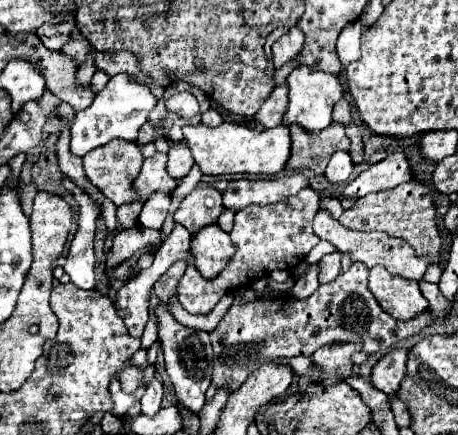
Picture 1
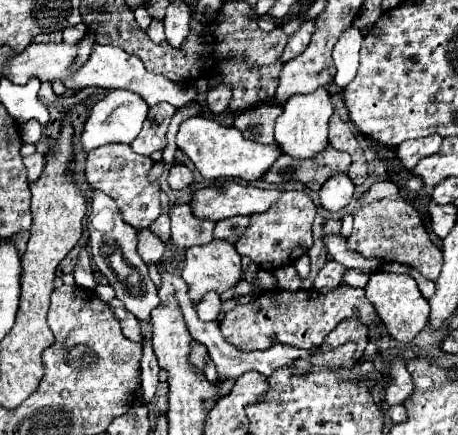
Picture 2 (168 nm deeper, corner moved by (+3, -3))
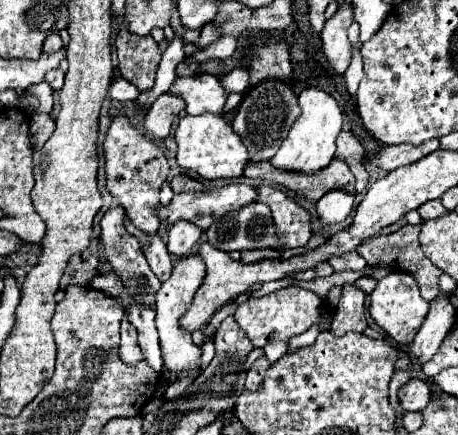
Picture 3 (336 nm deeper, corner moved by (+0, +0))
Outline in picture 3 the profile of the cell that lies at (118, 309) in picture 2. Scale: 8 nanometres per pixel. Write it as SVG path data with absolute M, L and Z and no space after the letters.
M127 318L121 322L119 358L121 358L125 364L129 364L129 366L135 366L139 360L145 360L139 344L137 344L137 330L135 330L133 324L129 324Z

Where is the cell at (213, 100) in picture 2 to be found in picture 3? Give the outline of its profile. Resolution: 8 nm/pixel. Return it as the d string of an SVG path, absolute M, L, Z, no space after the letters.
M245 68L231 70L225 76L225 88L229 94L231 92L245 92L249 88L249 70L245 70Z

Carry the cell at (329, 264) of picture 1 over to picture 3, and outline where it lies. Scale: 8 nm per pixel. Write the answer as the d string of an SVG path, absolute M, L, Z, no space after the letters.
M351 252L351 254L345 254L345 256L331 258L329 264L333 266L335 272L341 272L341 270L363 270L363 268L367 266L367 262L365 262L357 252Z

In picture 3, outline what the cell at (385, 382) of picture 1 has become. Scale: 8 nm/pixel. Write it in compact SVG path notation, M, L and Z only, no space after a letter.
M409 380L399 390L399 402L405 412L421 412L429 400L429 386L423 380Z

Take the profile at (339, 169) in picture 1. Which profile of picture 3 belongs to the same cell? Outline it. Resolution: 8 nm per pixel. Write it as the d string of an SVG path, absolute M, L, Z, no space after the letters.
M331 190L323 196L323 200L317 202L317 218L325 226L335 226L351 214L353 202L355 202L353 194L347 194L343 190Z

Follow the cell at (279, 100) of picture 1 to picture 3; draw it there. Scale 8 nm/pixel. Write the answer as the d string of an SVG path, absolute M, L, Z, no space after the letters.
M343 4L343 8L325 22L325 28L321 32L323 54L337 74L345 74L351 64L351 42L347 40L347 28L351 26L351 22L353 10L349 4Z

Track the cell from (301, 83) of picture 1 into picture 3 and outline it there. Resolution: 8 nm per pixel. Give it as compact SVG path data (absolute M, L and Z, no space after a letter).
M307 88L299 94L299 104L303 108L301 116L295 120L293 128L289 130L287 140L281 144L277 154L271 158L271 164L283 172L303 172L315 174L331 164L335 156L335 138L341 132L343 114L335 102L335 98L323 90Z

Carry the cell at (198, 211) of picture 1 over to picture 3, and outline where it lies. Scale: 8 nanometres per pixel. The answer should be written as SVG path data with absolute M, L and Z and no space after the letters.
M177 222L173 228L169 228L167 232L167 250L173 258L181 258L193 252L197 240L201 236L199 226L191 224L191 222Z

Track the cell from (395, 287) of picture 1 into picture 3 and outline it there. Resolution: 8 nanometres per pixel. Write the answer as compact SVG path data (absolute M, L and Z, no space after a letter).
M391 272L385 278L381 278L375 286L375 290L371 292L371 306L369 306L369 314L375 320L375 324L379 328L383 328L399 346L409 346L419 330L419 326L423 324L425 316L429 312L429 302L425 302L419 294L419 286L413 280L413 276L405 274L405 272Z

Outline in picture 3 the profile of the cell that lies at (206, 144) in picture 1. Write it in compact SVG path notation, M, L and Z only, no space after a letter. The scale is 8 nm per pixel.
M199 114L199 116L183 116L179 120L177 132L177 162L181 168L197 172L205 180L217 178L239 178L243 176L243 168L249 162L247 148L241 138L233 132L233 128L219 114Z

